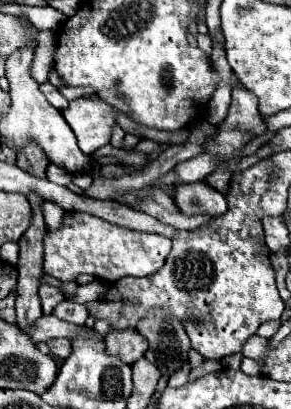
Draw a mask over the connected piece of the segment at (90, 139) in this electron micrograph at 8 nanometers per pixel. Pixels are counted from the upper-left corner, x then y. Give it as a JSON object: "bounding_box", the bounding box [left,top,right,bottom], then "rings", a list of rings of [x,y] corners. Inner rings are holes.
{"bounding_box":[61,98,115,154],"rings":[[[77,98],[71,100],[67,110],[61,110],[63,118],[77,136],[79,148],[85,154],[93,154],[111,140],[111,126],[115,124],[113,108],[101,100]]]}

